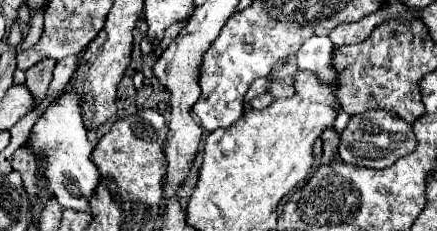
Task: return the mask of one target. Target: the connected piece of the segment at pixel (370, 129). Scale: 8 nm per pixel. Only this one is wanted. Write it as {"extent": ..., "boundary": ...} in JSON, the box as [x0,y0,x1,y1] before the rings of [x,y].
{"extent":[339,109,417,169],"boundary":[[[377,109],[353,115],[341,135],[339,143],[339,157],[343,163],[351,163],[357,167],[371,167],[371,169],[385,169],[393,165],[397,159],[413,153],[417,149],[417,139],[409,123],[405,119],[393,115],[391,111]]]}

